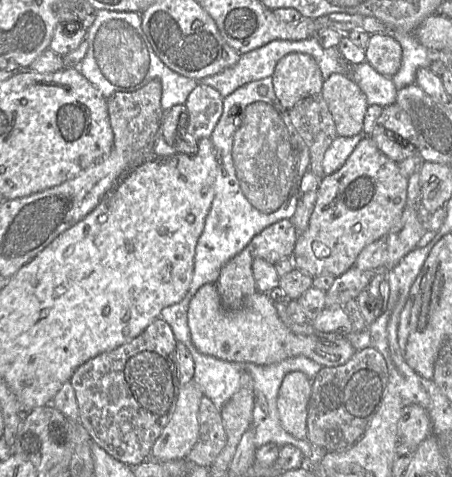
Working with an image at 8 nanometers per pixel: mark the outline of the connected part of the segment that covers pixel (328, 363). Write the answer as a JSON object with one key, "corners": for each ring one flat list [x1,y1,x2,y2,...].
{"corners":[[208,283,199,288,189,303,188,327,191,341,202,354,228,362,253,363,256,365,271,365,285,359,305,356,320,364,322,367,335,367,345,364,357,351,346,336,326,340,317,335,295,334,280,320,274,301,268,294,255,292,245,299,244,305,238,310,227,310,222,305,215,283]]}

